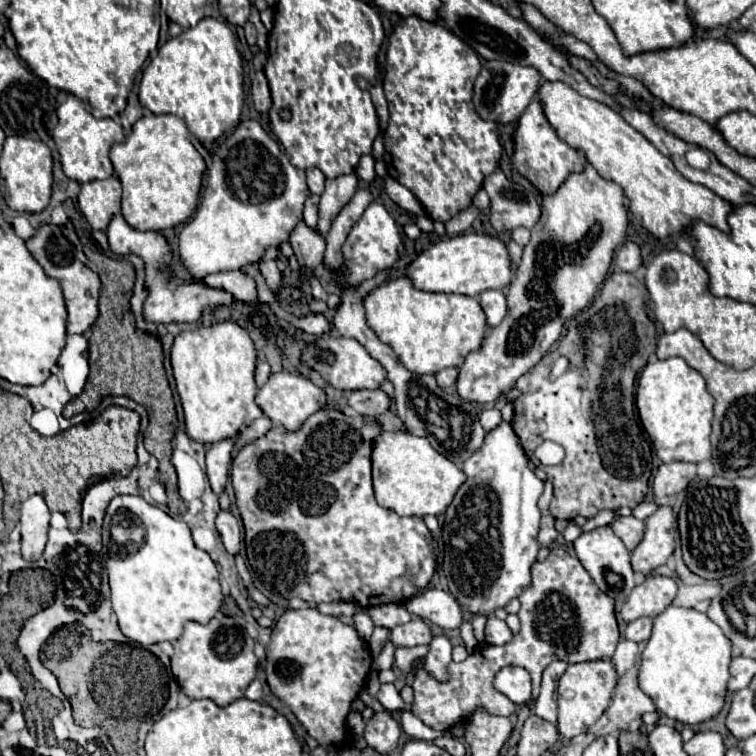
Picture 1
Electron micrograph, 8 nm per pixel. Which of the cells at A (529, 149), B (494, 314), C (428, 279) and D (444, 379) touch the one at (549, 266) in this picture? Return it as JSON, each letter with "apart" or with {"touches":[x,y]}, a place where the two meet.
{"A":{"touches":[565,179]},"B":{"touches":[505,312]},"C":{"touches":[512,279]},"D":{"touches":[456,378]}}

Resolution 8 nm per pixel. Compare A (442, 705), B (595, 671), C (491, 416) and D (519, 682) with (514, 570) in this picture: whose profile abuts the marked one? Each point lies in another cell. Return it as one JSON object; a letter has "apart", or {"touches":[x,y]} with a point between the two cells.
{"A":{"touches":[530,579]},"B":"apart","C":{"touches":[495,426]},"D":"apart"}

